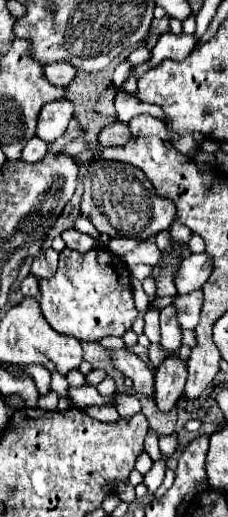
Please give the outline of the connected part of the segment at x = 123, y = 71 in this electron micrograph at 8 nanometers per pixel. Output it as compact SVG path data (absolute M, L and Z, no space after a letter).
M121 61L117 65L117 69L113 71L113 83L115 83L115 87L121 87L121 83L129 77L129 73L131 73L131 65L127 61Z

